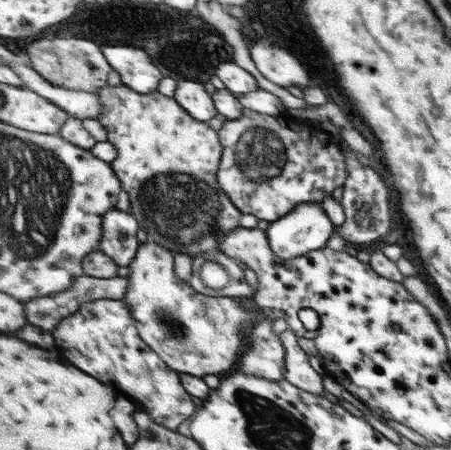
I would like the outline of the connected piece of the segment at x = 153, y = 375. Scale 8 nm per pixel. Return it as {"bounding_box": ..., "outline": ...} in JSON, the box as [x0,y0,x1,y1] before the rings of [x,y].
{"bounding_box":[52,299,198,431],"outline":[[[97,299],[96,301],[83,303],[74,315],[61,320],[58,327],[52,332],[53,336],[58,339],[58,343],[60,343],[60,349],[70,353],[72,359],[68,359],[68,361],[72,361],[76,367],[86,371],[88,375],[102,379],[102,383],[116,385],[114,389],[120,389],[120,393],[124,395],[128,393],[128,397],[140,405],[141,411],[142,409],[148,411],[148,414],[156,423],[162,423],[162,425],[176,431],[188,417],[192,417],[196,413],[196,407],[198,406],[194,404],[189,391],[186,391],[185,384],[181,382],[180,373],[171,368],[158,355],[158,352],[155,352],[141,338],[132,311],[129,311],[129,307],[124,303],[124,300]]]}

